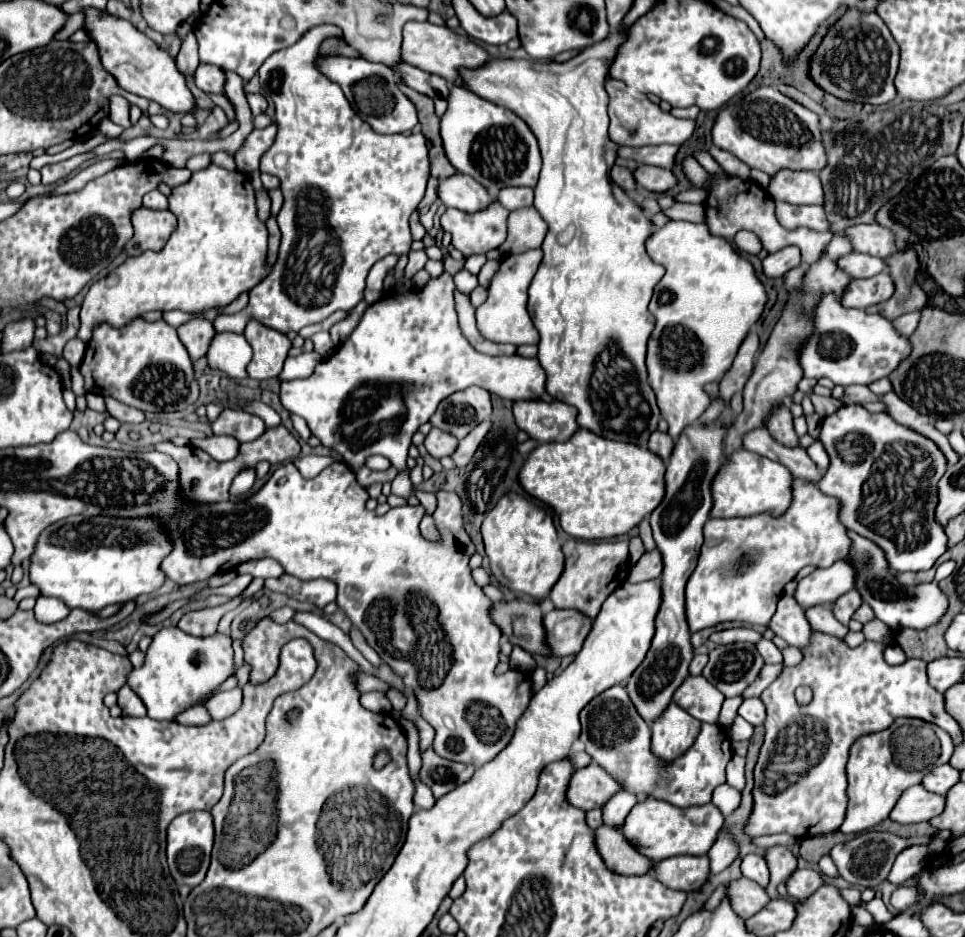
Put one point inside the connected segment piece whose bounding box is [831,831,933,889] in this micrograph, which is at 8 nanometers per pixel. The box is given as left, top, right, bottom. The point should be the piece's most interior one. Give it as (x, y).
(865, 861)

